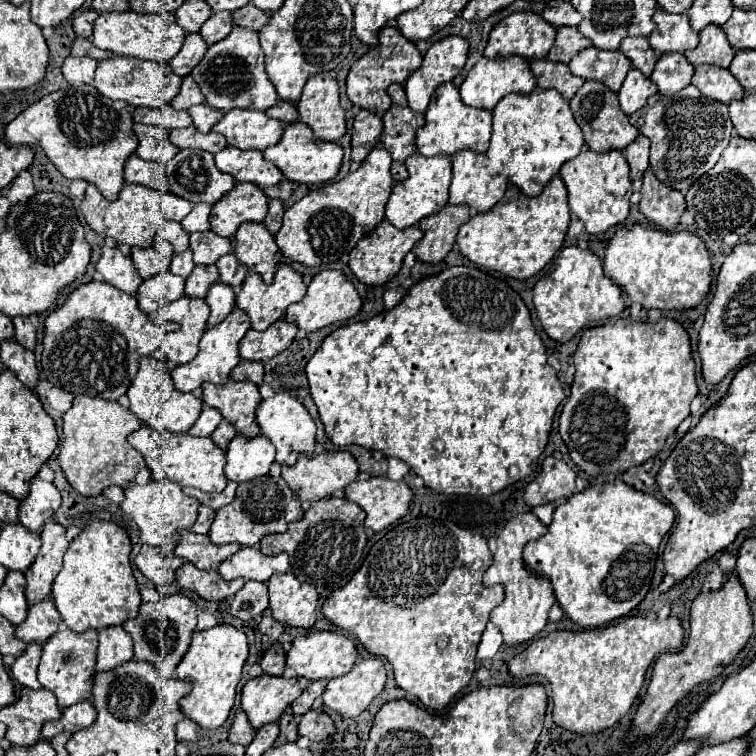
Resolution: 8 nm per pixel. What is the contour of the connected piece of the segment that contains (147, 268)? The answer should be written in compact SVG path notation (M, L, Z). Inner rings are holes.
M160 237L148 247L148 249L132 249L132 261L142 275L142 279L150 279L152 275L158 275L170 267L170 261L174 257L172 245L168 241L160 241Z

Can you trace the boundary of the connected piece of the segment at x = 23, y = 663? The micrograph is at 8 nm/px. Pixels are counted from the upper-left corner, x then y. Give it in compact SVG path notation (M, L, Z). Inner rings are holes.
M28 645L26 651L20 655L20 659L14 661L12 665L12 675L14 679L24 685L24 687L30 687L30 689L40 689L40 681L36 679L36 667L38 667L38 661L40 661L40 655L42 655L42 645Z

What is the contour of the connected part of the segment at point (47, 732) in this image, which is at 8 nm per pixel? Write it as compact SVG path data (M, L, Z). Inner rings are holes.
M84 701L80 705L72 705L72 707L68 707L68 709L62 711L62 717L58 721L48 721L44 725L42 737L44 739L52 739L54 735L64 733L64 731L76 733L80 729L86 729L86 727L94 725L96 715L98 713L96 713L96 709L94 709L94 705L90 701Z

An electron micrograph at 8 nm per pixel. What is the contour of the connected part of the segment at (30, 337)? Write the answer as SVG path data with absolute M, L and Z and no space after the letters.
M14 317L14 327L16 327L16 343L20 343L24 349L34 351L36 347L36 329L32 327L30 319L26 317Z

